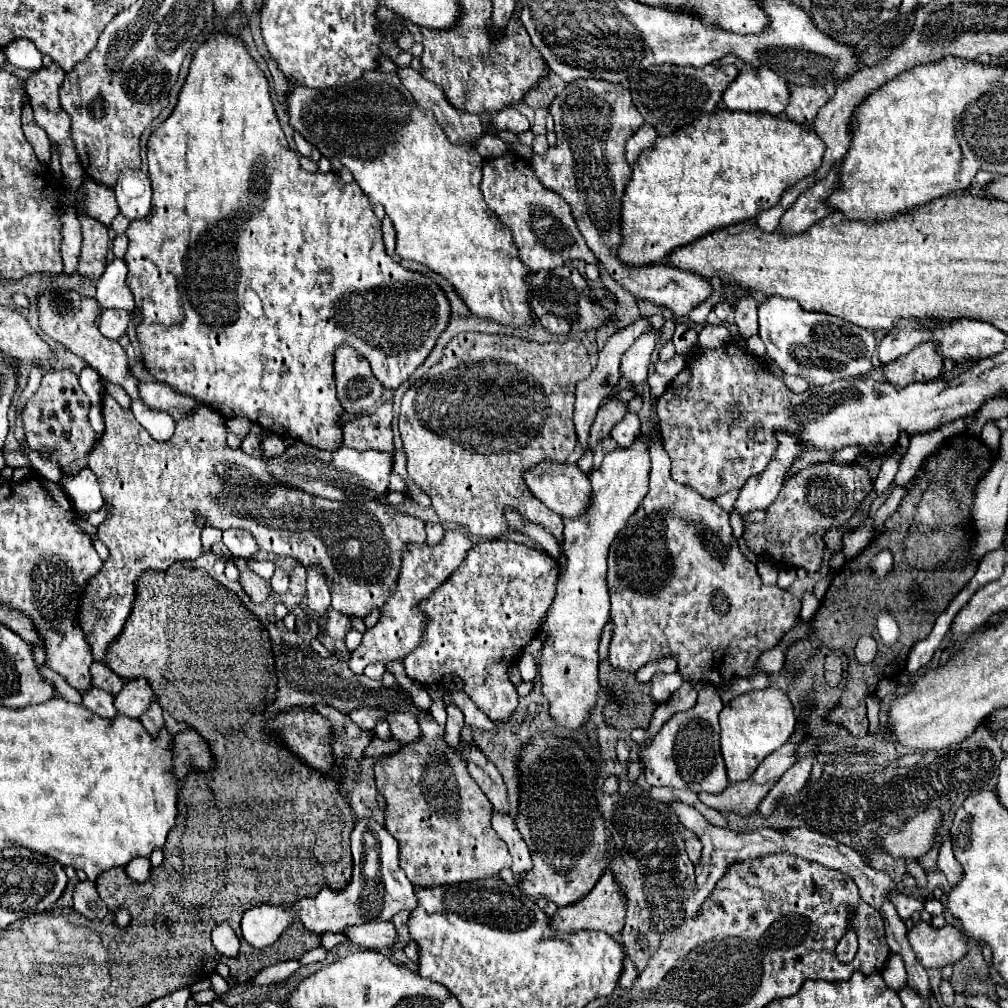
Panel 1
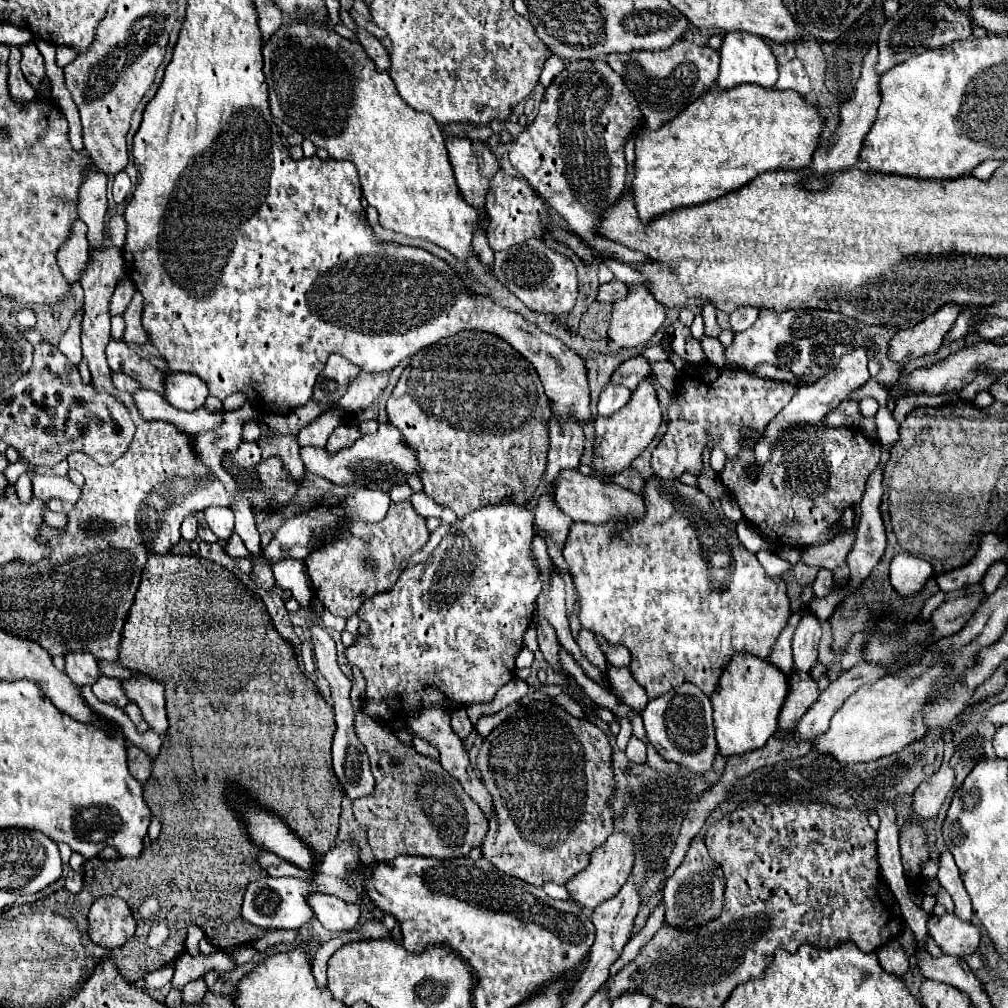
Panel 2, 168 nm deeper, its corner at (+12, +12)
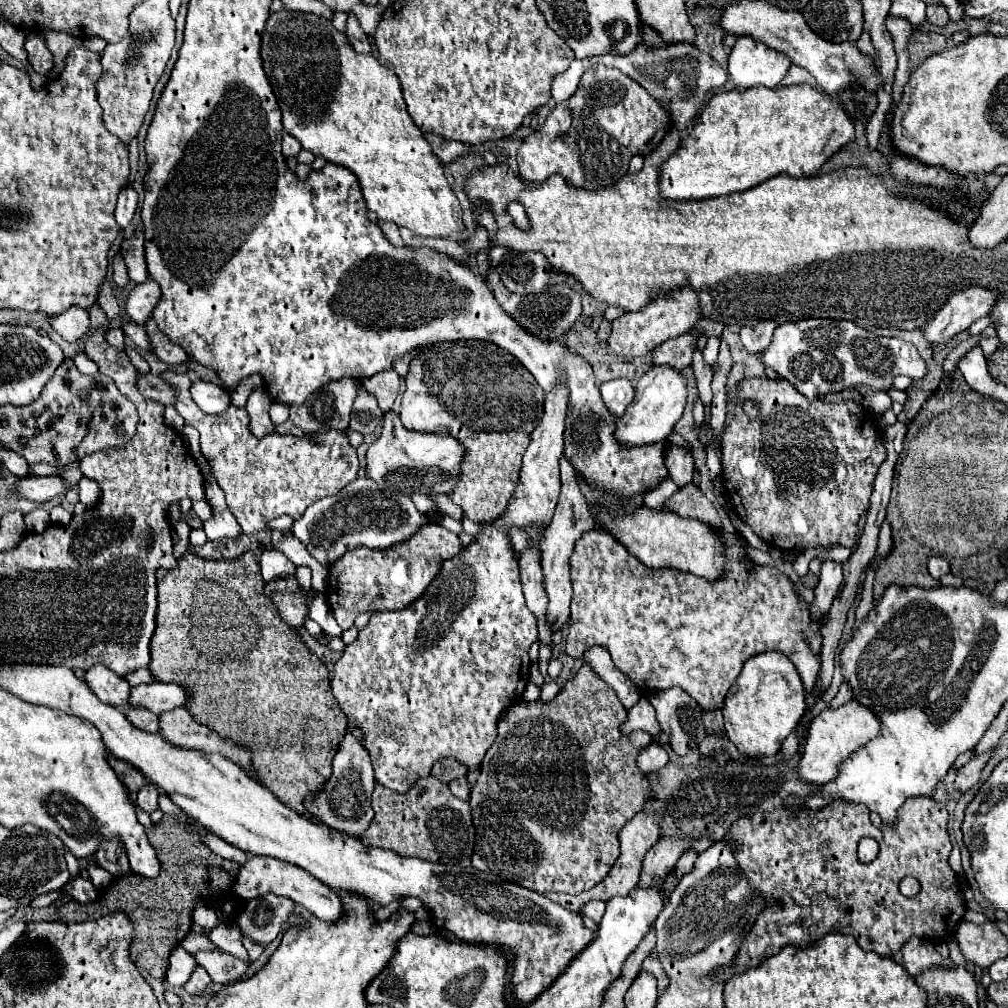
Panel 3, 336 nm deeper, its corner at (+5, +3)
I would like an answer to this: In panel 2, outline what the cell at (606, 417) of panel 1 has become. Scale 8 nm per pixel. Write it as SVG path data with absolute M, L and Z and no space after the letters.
M638 354L638 356L632 356L628 358L626 362L622 362L616 372L612 374L612 382L614 384L622 384L622 386L630 386L630 390L636 390L636 386L644 380L644 378L650 378L652 374L652 368L650 368L650 362L644 358L644 354Z

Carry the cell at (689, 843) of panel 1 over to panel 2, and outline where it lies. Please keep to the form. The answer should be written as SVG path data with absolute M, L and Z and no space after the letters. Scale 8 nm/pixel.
M694 838L684 856L684 862L676 868L672 878L664 886L664 924L672 928L698 928L708 924L708 920L716 920L722 912L722 890L724 880L720 872L720 864L716 864L706 850L702 838Z

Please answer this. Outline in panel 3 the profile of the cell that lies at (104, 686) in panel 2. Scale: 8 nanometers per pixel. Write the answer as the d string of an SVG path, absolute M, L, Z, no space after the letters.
M147 683L129 691L127 707L143 707L151 713L163 713L167 709L185 705L185 691L175 683Z

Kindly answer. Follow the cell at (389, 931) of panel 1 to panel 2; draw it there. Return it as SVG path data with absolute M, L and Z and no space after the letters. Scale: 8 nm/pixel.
M314 892L312 896L308 896L308 906L330 932L344 932L358 926L360 908L356 904L344 902L330 894Z

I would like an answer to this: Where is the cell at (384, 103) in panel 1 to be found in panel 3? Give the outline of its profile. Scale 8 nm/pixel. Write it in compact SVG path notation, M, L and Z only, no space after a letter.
M279 11L269 15L263 31L261 57L283 113L283 129L299 139L303 149L313 155L321 155L335 165L351 169L361 183L369 211L379 219L393 221L421 237L447 237L465 231L463 211L445 179L443 163L433 153L423 131L411 121L401 95L401 85L393 71L381 65L373 55L355 53L347 37L339 33L331 21L323 21L311 13Z

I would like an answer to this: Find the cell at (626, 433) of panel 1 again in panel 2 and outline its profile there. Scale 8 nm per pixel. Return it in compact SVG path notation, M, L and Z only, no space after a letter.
M606 384L604 390L600 392L600 400L598 400L598 414L600 416L612 416L614 412L618 412L624 404L628 404L630 400L630 390L620 386L620 384Z

